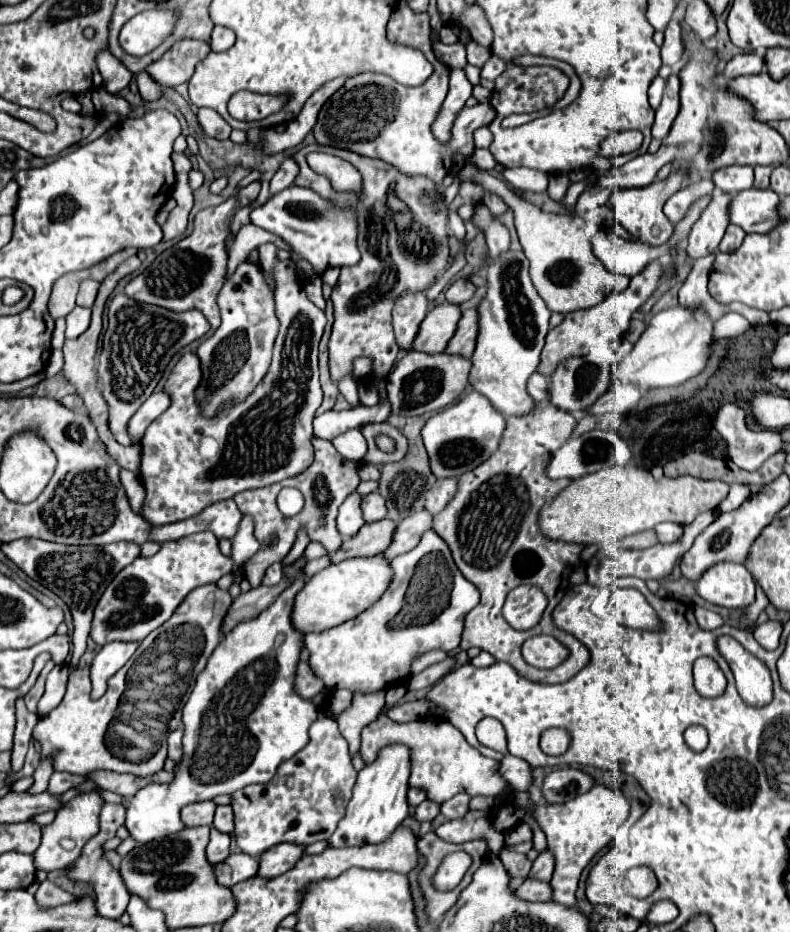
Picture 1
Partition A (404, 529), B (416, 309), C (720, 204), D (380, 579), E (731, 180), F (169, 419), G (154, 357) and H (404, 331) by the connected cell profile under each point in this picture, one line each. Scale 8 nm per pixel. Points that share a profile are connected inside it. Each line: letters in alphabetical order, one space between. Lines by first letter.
A
B H
C
D
E
F
G

